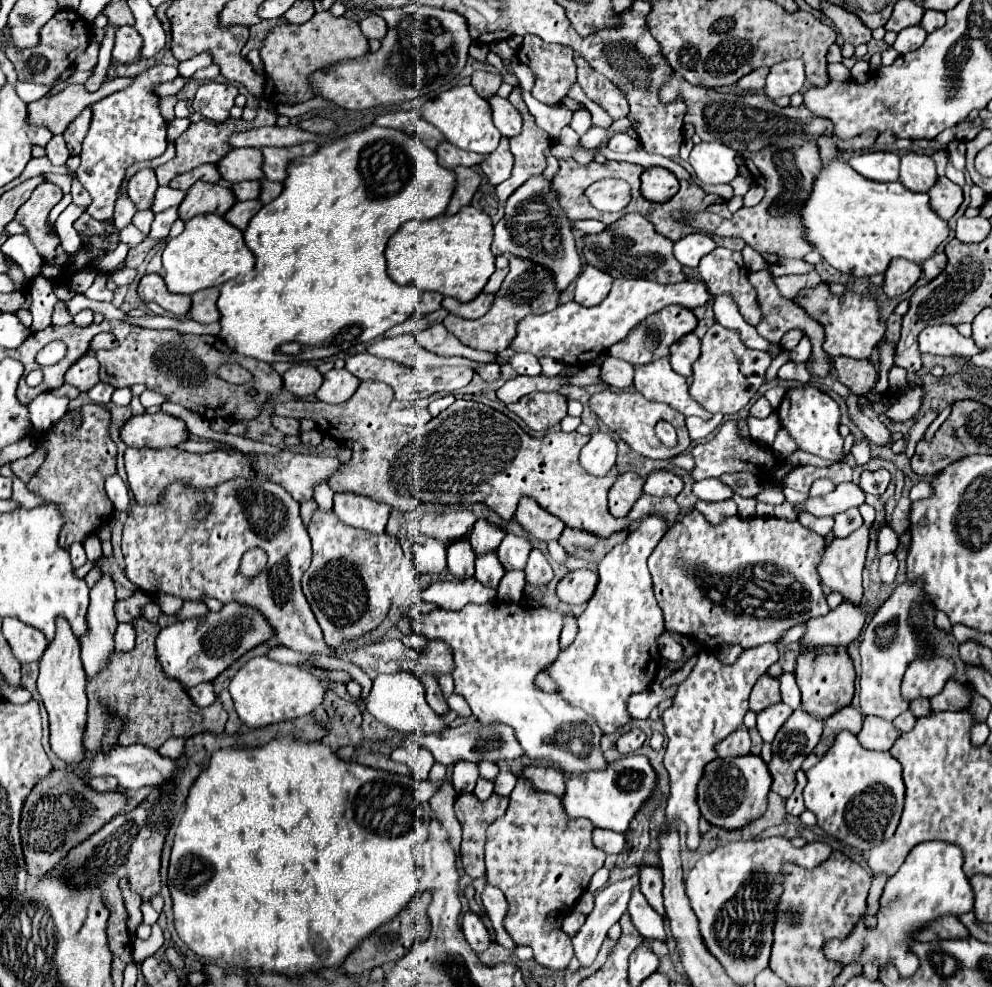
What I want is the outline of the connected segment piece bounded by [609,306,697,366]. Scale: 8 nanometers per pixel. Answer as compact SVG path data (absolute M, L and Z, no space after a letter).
M667 306L659 314L651 314L651 318L647 318L647 322L643 322L643 326L639 326L639 330L633 330L623 342L617 342L615 346L611 346L609 354L615 358L621 358L633 366L649 364L663 356L669 356L669 346L673 342L677 342L679 338L683 338L685 334L693 332L695 328L697 328L697 316L691 310L687 310L685 306Z

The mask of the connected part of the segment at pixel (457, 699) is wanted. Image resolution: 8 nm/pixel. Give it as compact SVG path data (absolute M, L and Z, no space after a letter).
M451 694L451 698L447 700L447 704L449 704L449 708L451 708L451 710L455 710L459 716L463 716L463 718L471 716L471 708L467 706L465 698L461 698L459 694Z

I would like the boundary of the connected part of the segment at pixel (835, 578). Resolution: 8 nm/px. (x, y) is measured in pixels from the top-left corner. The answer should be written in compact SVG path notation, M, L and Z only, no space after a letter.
M863 504L861 508L861 514L863 514L863 520L865 524L855 530L853 534L849 534L849 538L835 538L827 550L825 550L825 558L823 562L819 564L819 576L821 576L821 582L831 588L833 592L839 592L845 596L847 602L853 602L855 606L861 604L861 598L863 598L863 588L861 588L861 570L863 570L863 562L865 562L865 552L867 552L867 546L869 546L869 528L875 520L875 508L869 506L869 504Z

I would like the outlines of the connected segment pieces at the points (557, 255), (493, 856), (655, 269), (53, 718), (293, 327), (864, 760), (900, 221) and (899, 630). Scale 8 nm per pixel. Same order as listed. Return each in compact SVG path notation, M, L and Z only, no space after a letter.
M535 176L531 182L525 182L525 186L515 190L515 194L505 202L505 216L495 224L493 252L521 256L547 266L555 274L559 290L565 290L569 282L577 278L581 260L575 250L571 220L567 220L563 210L559 210L555 194L543 176Z
M517 778L517 786L515 790L511 792L511 802L509 802L509 808L505 812L505 816L497 818L489 828L487 828L487 844L485 844L485 864L487 864L487 882L491 886L497 886L509 900L509 912L507 912L507 918L505 918L505 928L509 932L509 936L513 938L515 944L521 944L521 946L529 946L535 954L535 962L539 962L541 966L547 966L549 970L565 970L573 958L573 946L571 946L571 938L563 932L563 930L557 930L553 928L547 920L545 920L545 914L555 910L555 912L569 912L573 908L573 904L577 902L577 898L587 890L589 886L589 880L591 876L603 866L603 860L605 860L605 852L595 848L593 840L591 840L591 834L593 834L593 824L587 820L587 818L567 818L567 812L563 808L563 802L559 796L555 794L549 794L549 792L541 792L541 790L535 790L535 786L531 782L527 782L527 778Z
M625 214L599 234L583 236L583 256L587 264L611 274L613 278L645 278L661 284L685 282L683 266L673 256L673 242L659 234L641 214Z
M65 618L57 620L57 634L53 642L49 642L43 658L39 660L39 678L37 690L41 700L49 712L49 728L51 728L51 750L63 758L63 762L73 764L83 758L83 730L87 720L87 678L81 666L80 643L71 624Z
M367 126L365 130L347 134L347 138L343 138L339 142L331 142L331 146L321 146L321 150L317 150L313 156L297 158L295 162L291 162L287 172L289 172L289 176L285 180L283 194L279 198L275 198L275 202L265 204L263 210L255 218L251 218L251 226L245 230L245 242L247 242L249 250L255 254L255 260L257 260L255 268L239 280L225 282L221 286L221 296L217 300L217 308L221 312L219 338L233 352L237 352L241 356L247 356L247 358L267 362L267 364L273 364L273 362L295 362L295 364L299 364L299 362L329 358L329 356L335 356L339 352L349 350L355 344L375 340L377 336L383 336L389 328L393 328L395 324L401 324L403 320L407 320L419 304L421 290L417 286L411 286L411 284L409 286L399 286L387 276L385 246L387 246L389 238L399 230L401 224L405 224L409 220L415 220L415 218L429 220L429 218L435 218L441 212L445 212L447 202L451 198L453 184L455 184L453 172L441 168L437 164L435 152L429 150L427 146L423 146L423 142L415 142L415 138L407 138L407 134L403 134L399 130L379 128L379 126Z
M841 732L833 742L833 746L829 748L829 752L819 760L819 764L807 770L807 786L803 790L803 798L805 798L805 806L817 816L817 824L829 836L835 836L845 844L867 852L873 846L889 840L899 826L899 818L905 806L903 770L901 764L889 752L867 750L857 742L855 734Z
M835 158L829 166L825 166L815 180L815 192L807 200L803 208L803 222L807 226L807 240L815 246L815 250L827 260L833 268L853 276L873 276L887 270L889 262L897 256L907 258L915 264L923 264L931 258L937 246L949 236L949 226L941 220L929 206L929 196L907 190L901 182L879 184L855 174L847 162Z
M903 582L893 594L881 604L873 620L869 622L863 642L861 642L861 710L865 716L873 714L883 720L893 720L903 714L909 706L907 700L899 694L899 684L905 674L907 662L915 658L933 658L931 642L939 642L927 630L927 618L923 606L927 596L923 594L923 582Z

